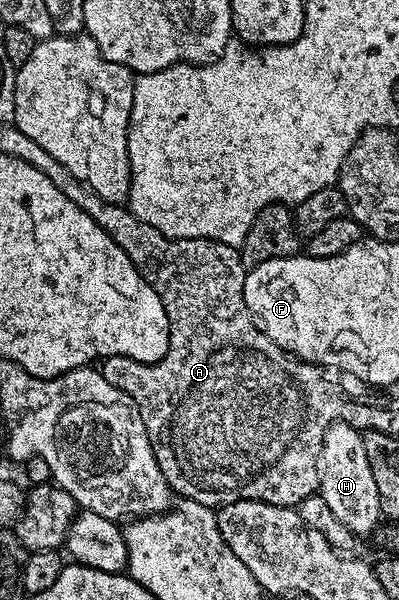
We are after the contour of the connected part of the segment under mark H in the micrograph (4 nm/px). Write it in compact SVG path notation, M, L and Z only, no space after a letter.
M337 420L323 434L323 454L321 457L321 474L319 477L319 495L327 502L332 513L352 530L353 535L362 538L368 532L378 531L377 523L383 520L379 486L375 486L375 474L371 474L371 462L367 462L367 450L363 446L363 435L347 422Z

